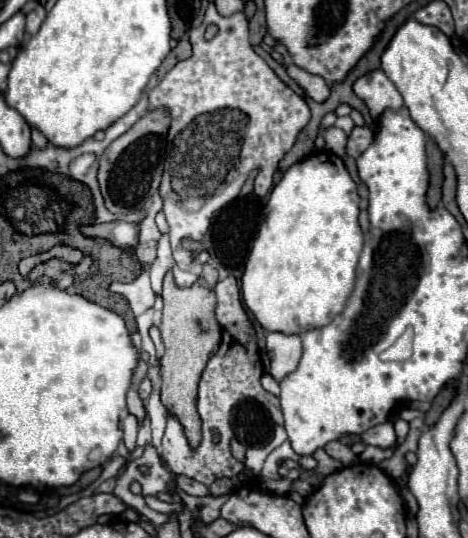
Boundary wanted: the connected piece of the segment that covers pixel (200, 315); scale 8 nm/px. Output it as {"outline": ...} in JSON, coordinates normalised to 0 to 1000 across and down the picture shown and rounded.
{"outline":[[[436,493],[436,504],[427,519],[410,533],[376,533],[368,522],[368,511],[355,511],[350,537],[346,537],[346,600],[342,619],[350,634],[350,660],[342,667],[342,701],[346,701],[346,753],[359,760],[359,771],[372,771],[389,794],[402,823],[410,831],[423,827],[423,805],[427,805],[427,775],[419,768],[419,727],[432,701],[432,690],[440,686],[444,667],[466,652],[470,645],[470,608],[457,589],[457,533],[466,522],[466,504],[453,493]]]}

